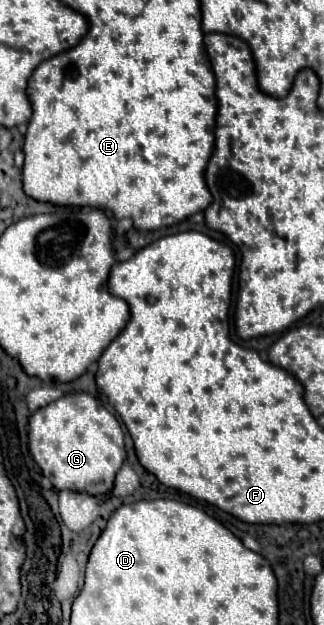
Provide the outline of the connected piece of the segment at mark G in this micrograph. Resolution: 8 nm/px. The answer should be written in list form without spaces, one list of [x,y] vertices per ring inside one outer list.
[[[86,392],[78,394],[66,394],[44,408],[38,408],[30,416],[30,452],[36,460],[36,464],[42,468],[44,476],[54,484],[56,490],[78,490],[78,492],[88,492],[94,496],[108,494],[114,486],[114,476],[124,464],[126,458],[126,448],[124,448],[124,432],[118,422],[118,418],[104,408],[94,396]]]

